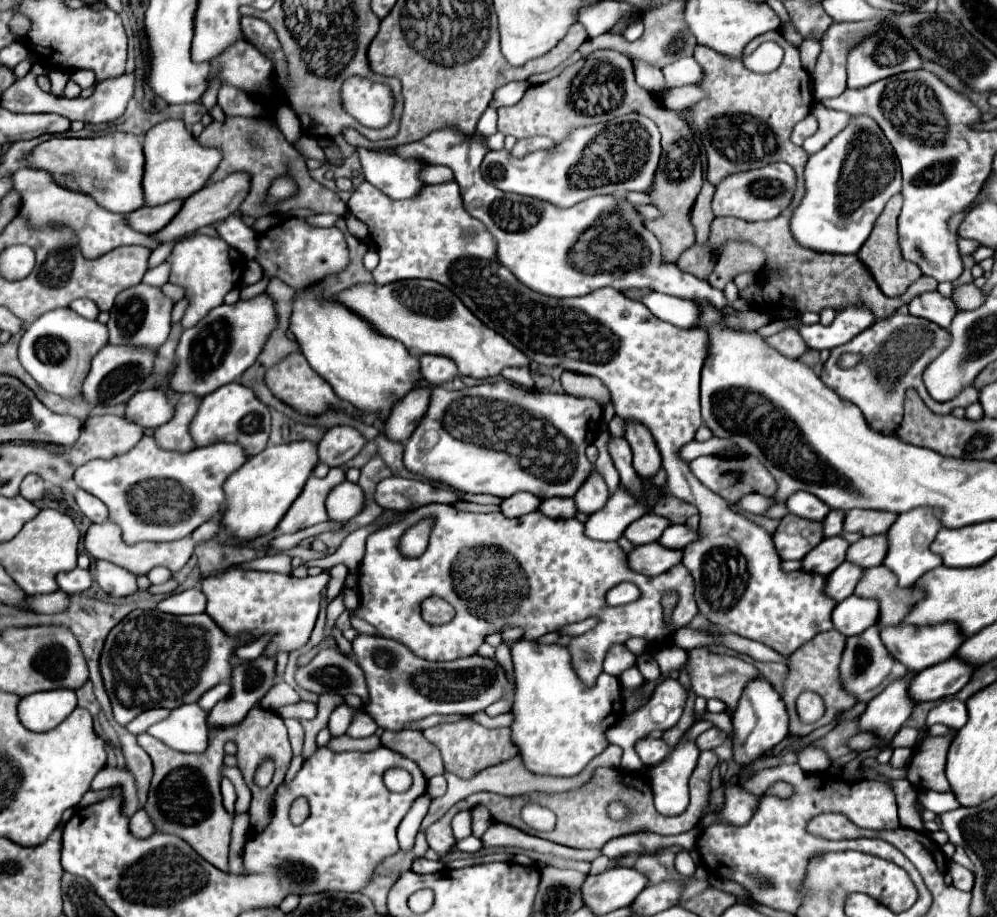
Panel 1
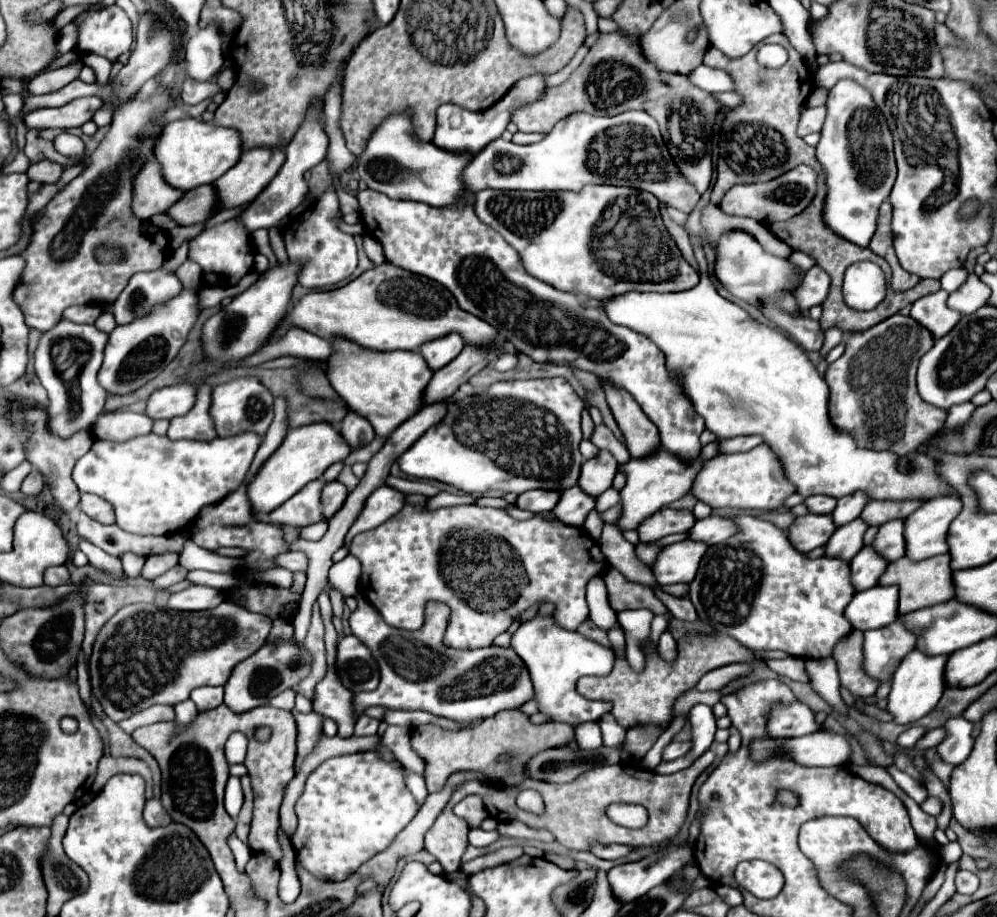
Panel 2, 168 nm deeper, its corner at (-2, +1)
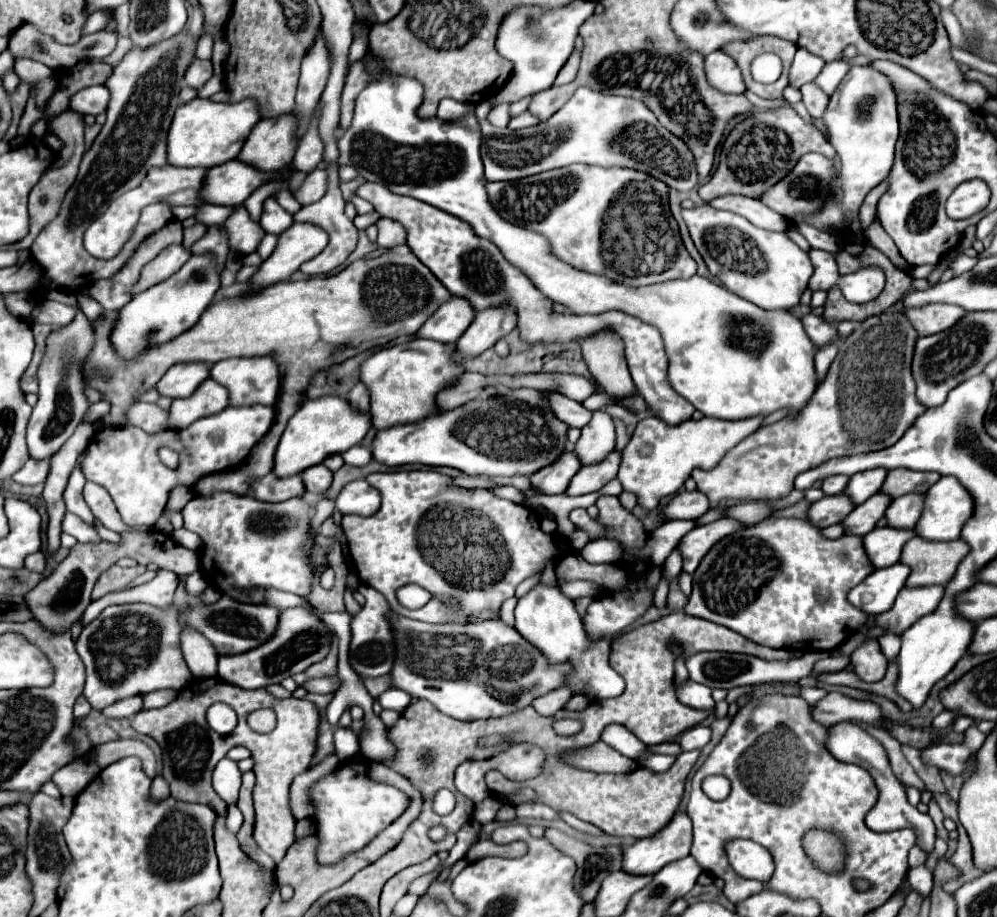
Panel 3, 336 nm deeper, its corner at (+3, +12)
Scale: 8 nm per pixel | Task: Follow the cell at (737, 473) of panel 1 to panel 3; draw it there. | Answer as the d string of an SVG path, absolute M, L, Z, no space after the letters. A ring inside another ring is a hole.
M902 312L872 316L840 344L826 380L798 414L762 426L734 446L712 470L696 468L692 478L716 508L736 502L780 500L794 488L794 478L830 458L876 452L896 444L926 410L916 400L910 374L918 334Z

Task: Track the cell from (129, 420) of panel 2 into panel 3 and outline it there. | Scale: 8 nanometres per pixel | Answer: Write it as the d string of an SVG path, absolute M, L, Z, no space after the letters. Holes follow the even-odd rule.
M136 402L128 412L126 420L132 426L142 428L148 434L158 434L168 430L168 410L162 410L158 404L148 402Z

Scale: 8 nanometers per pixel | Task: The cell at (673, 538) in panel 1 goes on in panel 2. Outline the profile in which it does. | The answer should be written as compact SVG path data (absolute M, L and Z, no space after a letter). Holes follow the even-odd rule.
M717 515L695 521L695 525L687 531L689 539L701 541L705 545L715 545L719 541L725 541L733 533L735 533L735 523L725 517L717 517Z

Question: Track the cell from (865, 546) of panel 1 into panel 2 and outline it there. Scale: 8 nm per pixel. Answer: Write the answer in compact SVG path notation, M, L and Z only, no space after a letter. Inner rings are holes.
M889 521L879 527L879 533L873 539L871 545L883 559L895 561L905 555L903 545L903 521Z

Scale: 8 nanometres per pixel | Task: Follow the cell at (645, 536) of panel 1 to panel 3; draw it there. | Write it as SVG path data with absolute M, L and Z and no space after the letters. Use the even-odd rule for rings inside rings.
M700 490L678 492L672 502L664 508L662 516L670 516L670 520L696 520L708 510L708 496Z

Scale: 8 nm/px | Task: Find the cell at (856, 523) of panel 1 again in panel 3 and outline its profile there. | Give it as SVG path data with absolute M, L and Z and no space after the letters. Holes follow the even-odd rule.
M890 470L886 476L886 482L882 486L882 492L890 494L892 498L910 494L910 492L928 492L932 484L936 484L940 476L936 472L914 472L914 470Z

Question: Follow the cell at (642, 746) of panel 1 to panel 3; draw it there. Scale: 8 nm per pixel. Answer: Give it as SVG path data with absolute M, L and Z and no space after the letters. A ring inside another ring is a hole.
M694 726L680 736L682 750L702 750L712 738L710 726Z

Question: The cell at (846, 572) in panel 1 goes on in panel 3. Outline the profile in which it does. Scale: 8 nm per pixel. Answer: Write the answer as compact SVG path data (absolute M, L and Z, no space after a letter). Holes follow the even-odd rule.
M874 528L870 534L864 536L864 548L874 564L874 568L886 568L900 560L904 544L916 536L916 530L902 530L902 528Z

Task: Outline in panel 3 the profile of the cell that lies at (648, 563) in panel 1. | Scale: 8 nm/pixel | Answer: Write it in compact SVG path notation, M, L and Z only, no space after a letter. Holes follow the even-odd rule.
M722 518L712 524L698 526L694 532L686 534L686 538L682 538L682 542L678 546L682 552L682 558L684 558L684 572L694 574L700 560L708 554L708 550L714 544L718 544L724 536L730 536L730 534L744 530L744 528L746 526L734 518Z

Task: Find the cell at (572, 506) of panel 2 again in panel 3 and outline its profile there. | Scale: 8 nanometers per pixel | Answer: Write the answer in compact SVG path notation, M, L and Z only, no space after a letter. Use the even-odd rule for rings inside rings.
M612 450L604 460L596 462L596 464L582 466L578 470L578 474L572 478L566 494L580 496L580 494L588 494L588 492L600 490L606 482L616 478L618 468L620 468L620 458L622 458L620 452Z

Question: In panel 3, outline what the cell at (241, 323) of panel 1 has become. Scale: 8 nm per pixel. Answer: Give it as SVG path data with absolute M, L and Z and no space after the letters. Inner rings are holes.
M296 222L278 238L278 246L250 280L252 292L288 280L304 262L318 256L328 244L328 234L316 224Z

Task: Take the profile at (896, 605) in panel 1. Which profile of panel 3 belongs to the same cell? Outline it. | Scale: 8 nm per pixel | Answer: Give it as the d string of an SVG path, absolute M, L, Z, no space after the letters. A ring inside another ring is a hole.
M912 538L902 552L902 564L912 568L906 586L932 586L946 584L952 580L956 566L970 552L964 540L934 542L926 538Z

